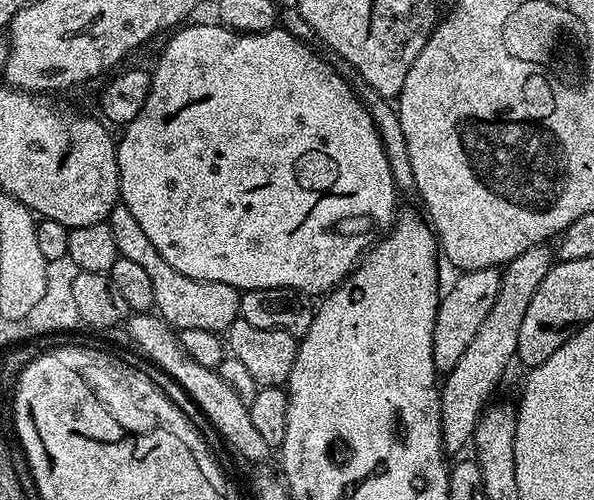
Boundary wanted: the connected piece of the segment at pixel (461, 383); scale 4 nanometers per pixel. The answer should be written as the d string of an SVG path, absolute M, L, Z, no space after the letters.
M547 243L530 246L530 250L522 250L518 258L503 265L500 278L498 298L494 298L494 307L482 321L478 334L470 338L470 346L466 346L466 354L458 358L458 366L447 369L440 388L440 429L444 435L444 451L452 454L463 444L471 441L476 432L476 424L489 403L488 398L496 388L496 383L504 376L508 363L516 360L518 350L518 333L522 330L522 322L526 319L526 309L530 306L530 298L534 298L534 290L542 286L542 278L552 269L554 252Z

